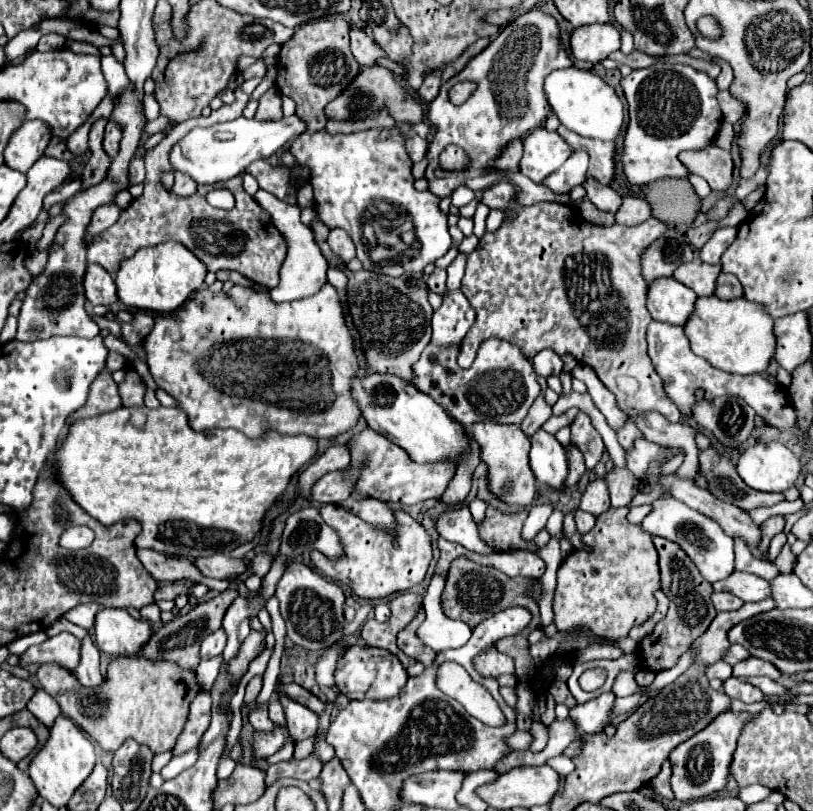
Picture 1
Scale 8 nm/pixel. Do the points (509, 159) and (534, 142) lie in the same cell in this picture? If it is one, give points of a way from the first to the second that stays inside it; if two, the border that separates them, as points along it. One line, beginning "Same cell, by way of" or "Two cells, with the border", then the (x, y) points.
Two cells, with the border (520, 172), (520, 168), (518, 168), (518, 166), (520, 165), (522, 159), (523, 150), (521, 141)

